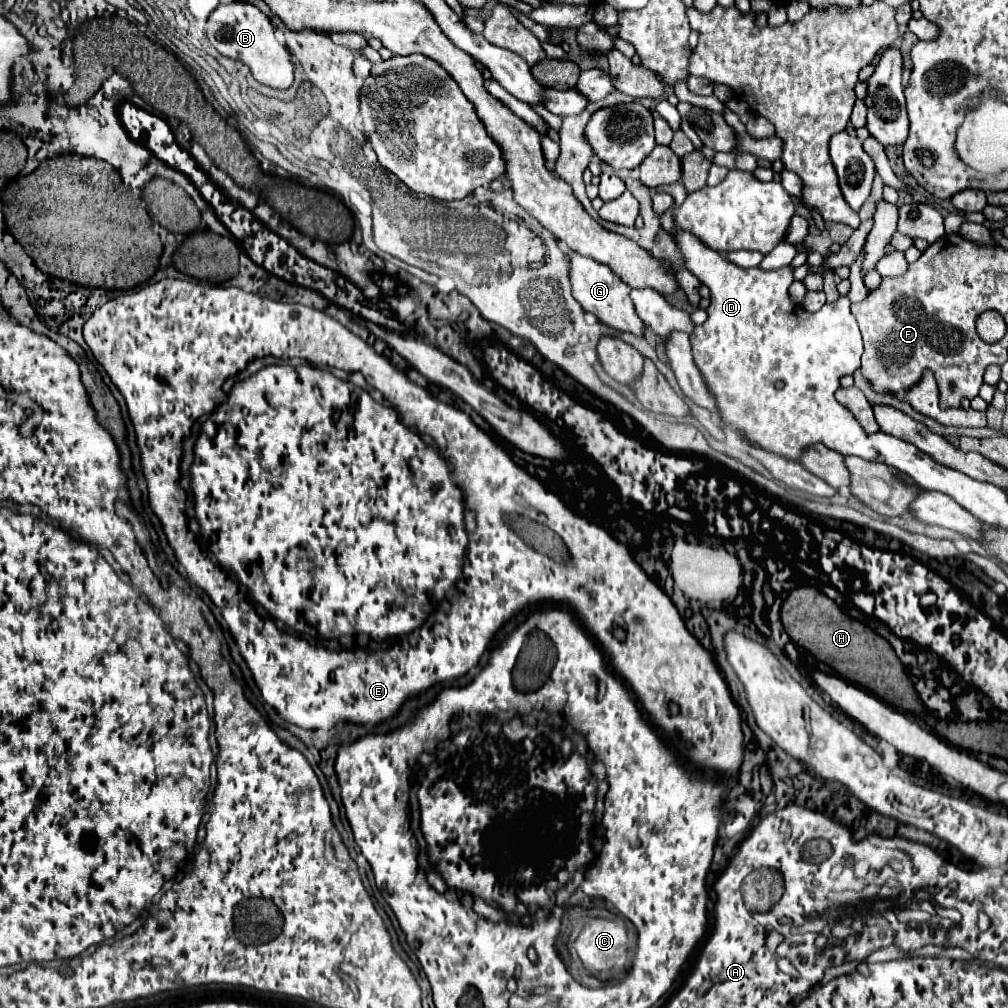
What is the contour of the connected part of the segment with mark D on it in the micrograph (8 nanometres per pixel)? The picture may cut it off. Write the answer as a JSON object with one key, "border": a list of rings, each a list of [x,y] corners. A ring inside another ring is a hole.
{"border":[[[679,227],[675,243],[685,255],[685,267],[711,289],[711,305],[707,309],[709,319],[693,329],[691,349],[701,377],[705,377],[705,385],[717,399],[721,423],[745,437],[751,445],[791,461],[801,461],[801,453],[815,443],[823,443],[841,455],[857,455],[867,461],[879,461],[877,453],[867,447],[865,429],[833,395],[839,387],[839,379],[859,369],[863,355],[861,333],[849,307],[833,309],[833,317],[827,317],[827,323],[799,321],[797,315],[793,315],[795,303],[787,293],[789,283],[793,283],[791,267],[777,271],[763,271],[759,267],[741,269]]]}

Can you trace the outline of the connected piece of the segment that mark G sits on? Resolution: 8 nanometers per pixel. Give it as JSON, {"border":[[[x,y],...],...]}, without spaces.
{"border":[[[579,253],[569,255],[569,267],[571,267],[571,285],[573,285],[573,297],[581,303],[581,307],[587,313],[593,313],[601,323],[605,323],[611,329],[617,331],[627,331],[633,333],[637,337],[643,337],[643,329],[645,325],[641,323],[639,315],[635,313],[633,301],[629,297],[631,287],[627,283],[623,283],[609,267],[595,263],[589,257],[583,257]]]}

